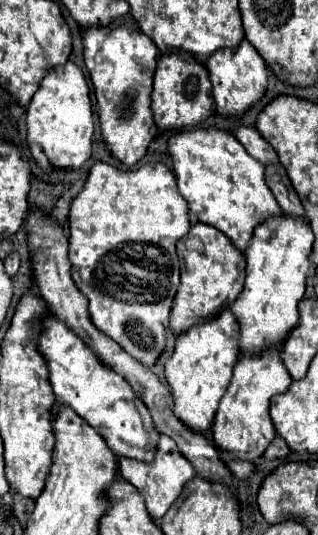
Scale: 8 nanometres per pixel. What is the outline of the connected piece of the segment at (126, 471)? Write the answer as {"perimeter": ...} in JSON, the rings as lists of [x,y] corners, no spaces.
{"perimeter":[[[160,434],[156,456],[154,456],[152,462],[120,458],[118,464],[120,464],[120,476],[138,490],[138,494],[144,498],[146,508],[148,508],[152,518],[162,518],[168,512],[168,508],[174,504],[174,500],[182,494],[184,484],[190,478],[194,478],[194,474],[196,474],[192,464],[180,454],[176,442],[172,438],[168,438],[166,434]]]}

